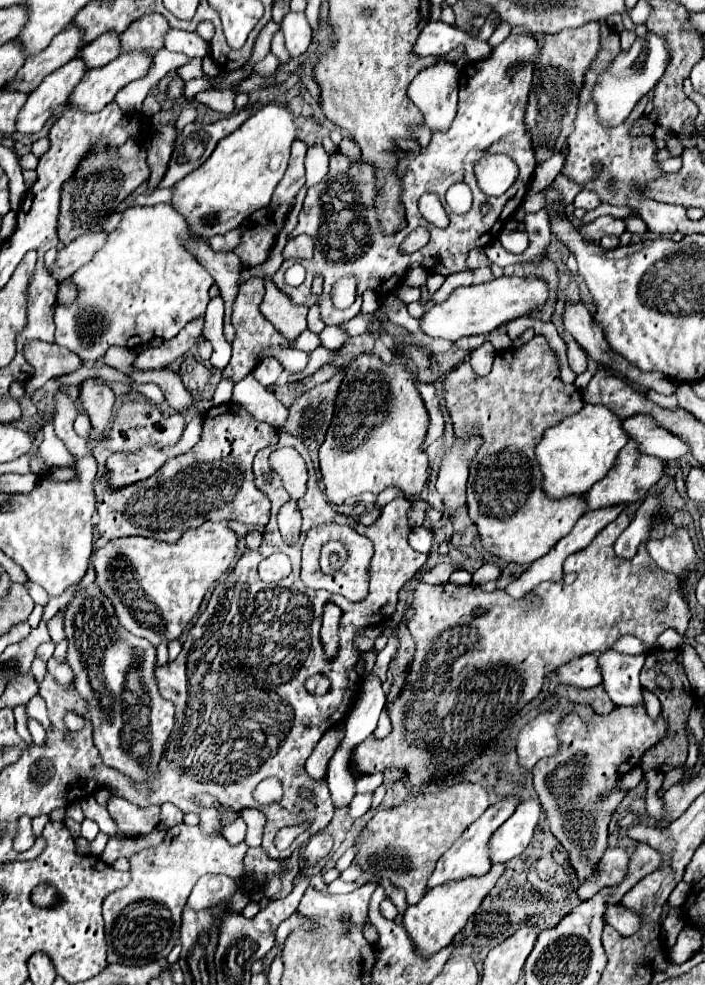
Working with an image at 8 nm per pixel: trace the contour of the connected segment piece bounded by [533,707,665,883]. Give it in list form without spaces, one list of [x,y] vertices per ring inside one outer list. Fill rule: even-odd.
[[[617,707],[609,715],[597,715],[593,729],[587,729],[579,717],[569,715],[559,729],[559,753],[541,759],[533,769],[533,785],[547,815],[549,829],[569,853],[579,883],[591,881],[599,873],[597,867],[607,849],[611,815],[627,795],[619,787],[623,775],[637,767],[645,751],[659,743],[663,735],[663,723],[653,723],[645,707]]]

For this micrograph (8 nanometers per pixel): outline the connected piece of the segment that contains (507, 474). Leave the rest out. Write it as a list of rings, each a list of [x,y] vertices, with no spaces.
[[[535,335],[523,347],[511,347],[495,355],[495,363],[489,375],[477,375],[469,363],[455,367],[445,379],[445,407],[453,421],[453,431],[459,441],[467,435],[479,435],[483,439],[477,455],[469,465],[467,481],[467,507],[469,517],[477,525],[483,549],[497,555],[501,561],[529,565],[543,557],[551,545],[571,531],[575,521],[585,513],[585,495],[567,495],[551,499],[543,491],[543,473],[535,457],[535,447],[545,429],[555,427],[569,415],[575,415],[583,407],[581,391],[575,385],[565,385],[559,379],[559,367],[555,355],[543,335]]]

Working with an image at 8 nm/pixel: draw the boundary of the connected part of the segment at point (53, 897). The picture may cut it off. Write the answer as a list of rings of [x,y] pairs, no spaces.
[[[39,885],[33,891],[33,903],[37,903],[39,907],[49,907],[57,901],[57,891],[51,885]]]

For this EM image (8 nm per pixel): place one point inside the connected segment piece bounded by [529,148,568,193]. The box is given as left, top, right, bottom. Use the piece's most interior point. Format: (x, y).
(544, 174)

